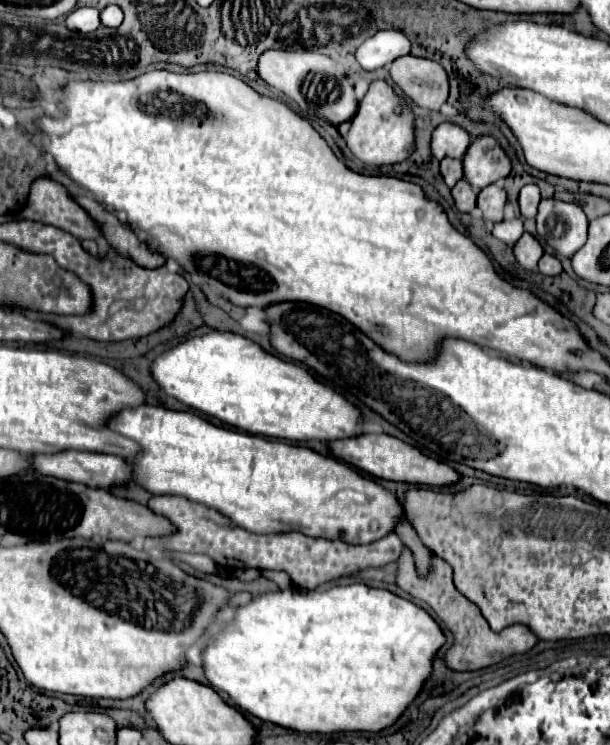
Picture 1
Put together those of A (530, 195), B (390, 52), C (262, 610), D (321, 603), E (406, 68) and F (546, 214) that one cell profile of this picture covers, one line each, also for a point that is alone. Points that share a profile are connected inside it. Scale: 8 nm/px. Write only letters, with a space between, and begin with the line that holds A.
A
B
C D
E
F

